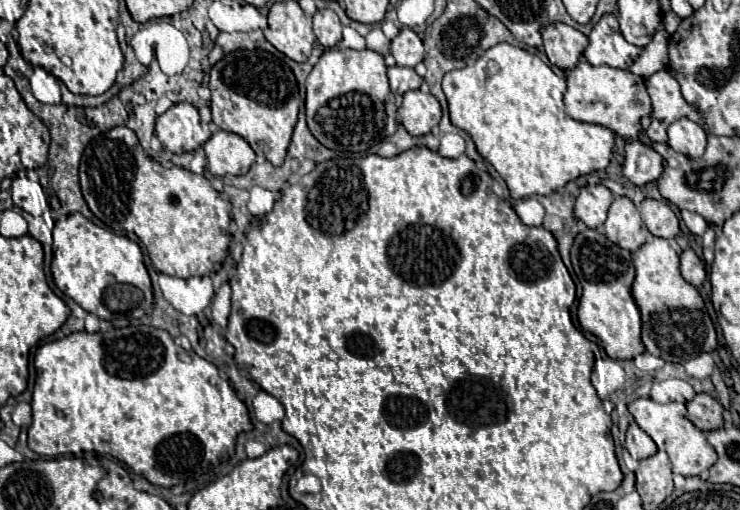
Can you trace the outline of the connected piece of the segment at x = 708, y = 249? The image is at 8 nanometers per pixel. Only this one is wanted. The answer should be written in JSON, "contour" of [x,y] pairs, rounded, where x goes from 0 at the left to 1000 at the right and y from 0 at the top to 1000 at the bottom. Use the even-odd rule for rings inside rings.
{"contour":[[[957,445],[957,453],[954,453],[951,465],[949,465],[949,480],[951,480],[951,512],[954,512],[954,516],[962,516],[962,508],[965,508],[965,469],[968,469],[965,449]]]}

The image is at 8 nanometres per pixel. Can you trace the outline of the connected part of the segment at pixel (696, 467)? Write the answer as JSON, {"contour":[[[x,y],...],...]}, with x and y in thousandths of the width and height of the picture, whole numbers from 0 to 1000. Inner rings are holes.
{"contour":[[[859,782],[851,794],[851,810],[857,814],[859,829],[884,861],[889,880],[897,880],[903,888],[911,927],[919,927],[924,935],[930,935],[930,931],[949,931],[951,924],[957,924],[968,908],[965,876],[959,876],[959,869],[954,865],[951,849],[946,841],[941,841],[930,825],[924,790],[892,794],[886,786],[881,786],[881,782]]]}

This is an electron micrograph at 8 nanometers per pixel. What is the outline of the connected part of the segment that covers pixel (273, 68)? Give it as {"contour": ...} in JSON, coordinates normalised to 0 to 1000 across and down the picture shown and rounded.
{"contour":[[[354,96],[314,100],[286,127],[281,175],[286,182],[286,237],[295,253],[324,265],[346,304],[354,304],[373,327],[381,324],[405,210],[405,182],[392,131]]]}

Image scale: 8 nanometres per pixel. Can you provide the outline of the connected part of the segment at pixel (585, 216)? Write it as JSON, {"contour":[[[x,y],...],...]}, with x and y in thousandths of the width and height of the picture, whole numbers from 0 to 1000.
{"contour":[[[792,363],[784,371],[778,386],[776,422],[778,429],[789,433],[797,449],[814,449],[822,410],[827,402],[827,378],[816,363]]]}

